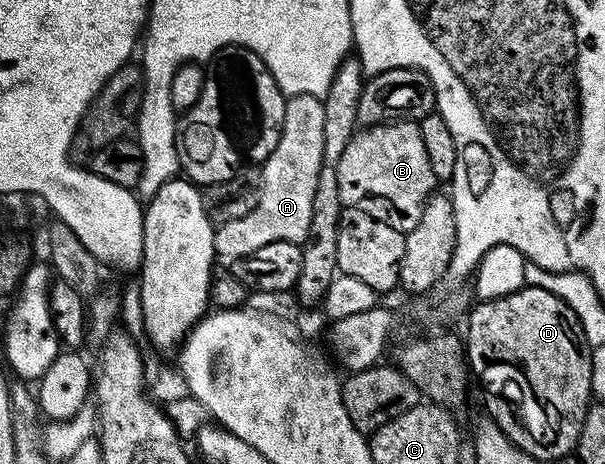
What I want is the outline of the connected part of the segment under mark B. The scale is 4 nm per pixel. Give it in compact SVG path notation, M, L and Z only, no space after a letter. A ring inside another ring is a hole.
M396 118L387 124L361 127L342 152L342 158L338 162L338 192L342 194L344 207L366 210L370 218L378 218L378 222L386 222L386 226L394 226L394 230L405 234L418 226L424 203L434 195L436 187L438 181L434 170L430 168L430 158L426 158L422 130L415 120Z

